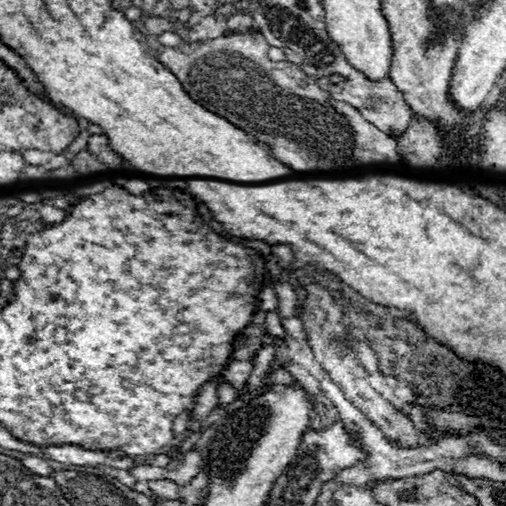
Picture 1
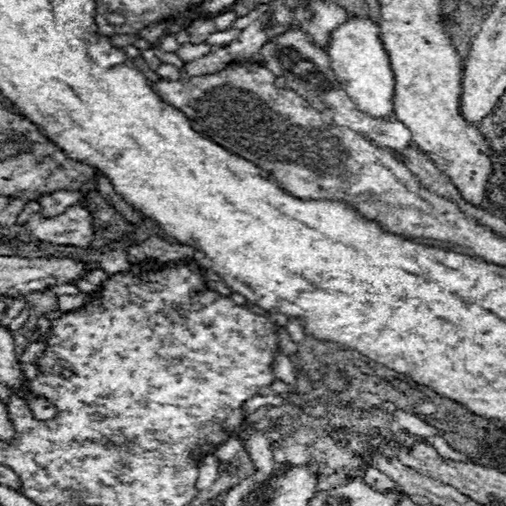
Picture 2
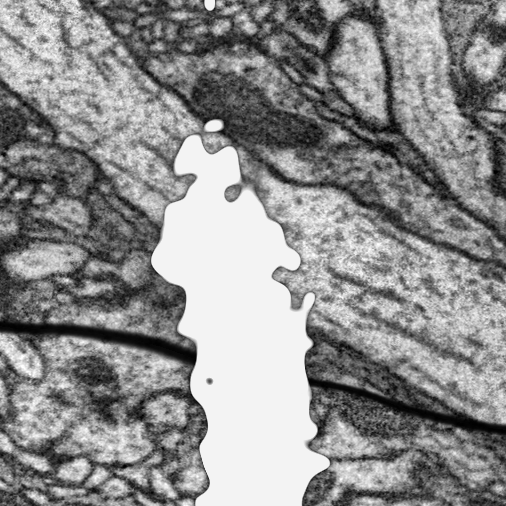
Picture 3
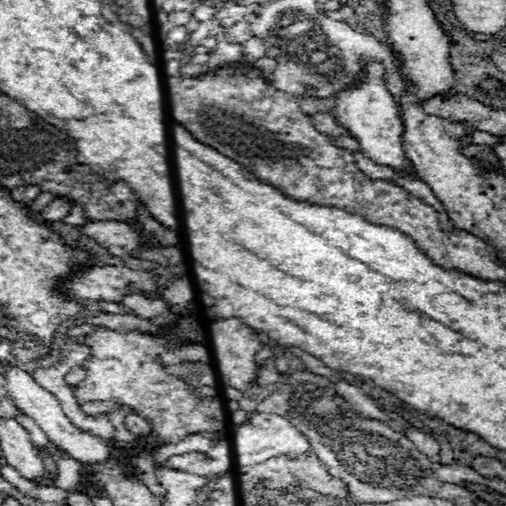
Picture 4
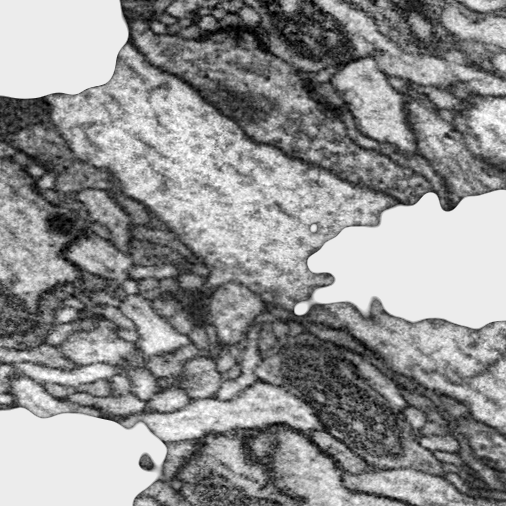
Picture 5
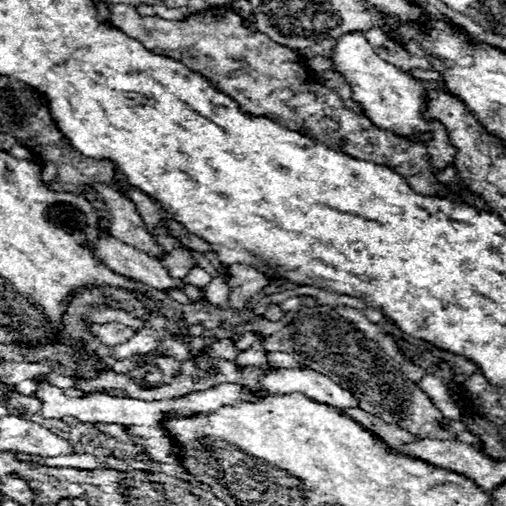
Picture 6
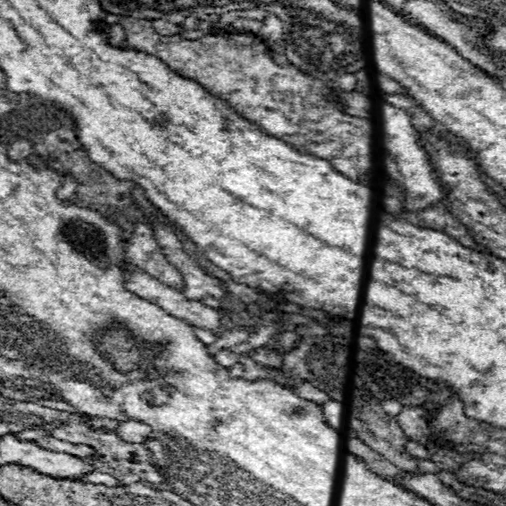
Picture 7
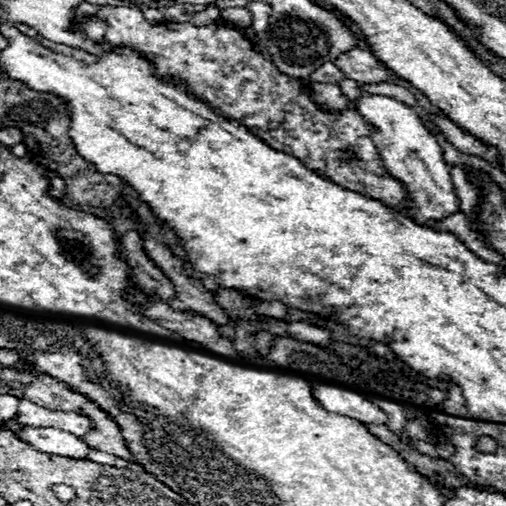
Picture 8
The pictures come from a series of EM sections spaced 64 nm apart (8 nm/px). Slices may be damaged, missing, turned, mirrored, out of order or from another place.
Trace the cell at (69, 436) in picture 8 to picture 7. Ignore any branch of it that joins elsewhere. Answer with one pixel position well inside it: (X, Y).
(11, 452)

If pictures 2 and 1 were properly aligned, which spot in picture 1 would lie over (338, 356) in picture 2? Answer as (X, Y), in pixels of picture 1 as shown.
(324, 288)

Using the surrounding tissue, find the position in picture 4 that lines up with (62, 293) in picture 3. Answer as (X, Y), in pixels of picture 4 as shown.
(86, 311)

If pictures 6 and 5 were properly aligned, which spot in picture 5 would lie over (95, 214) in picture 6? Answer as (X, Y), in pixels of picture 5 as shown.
(94, 226)

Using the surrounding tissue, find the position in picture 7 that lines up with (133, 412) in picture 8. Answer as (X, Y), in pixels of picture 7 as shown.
(151, 436)

